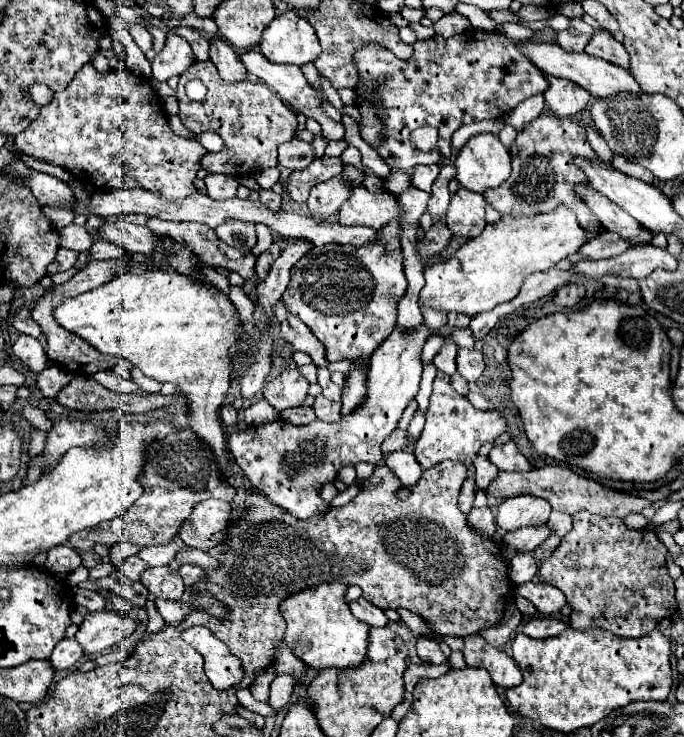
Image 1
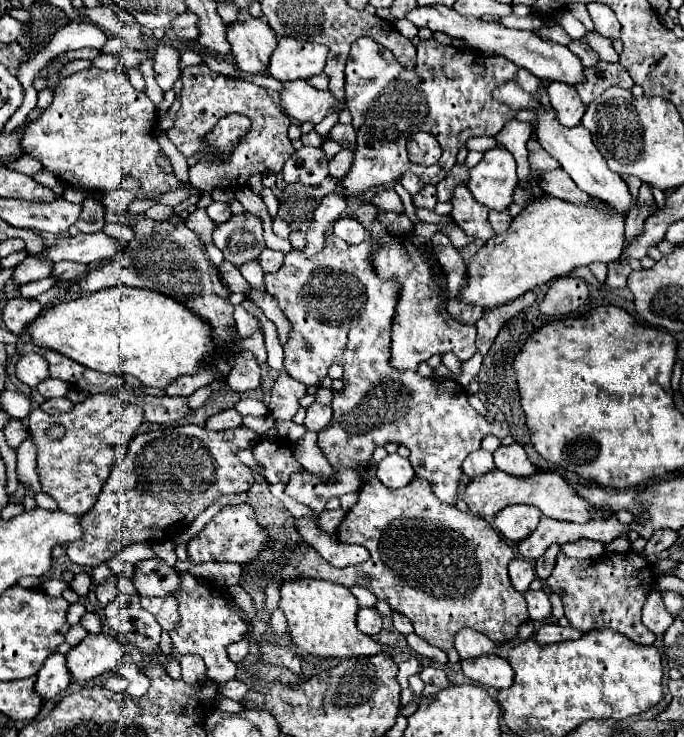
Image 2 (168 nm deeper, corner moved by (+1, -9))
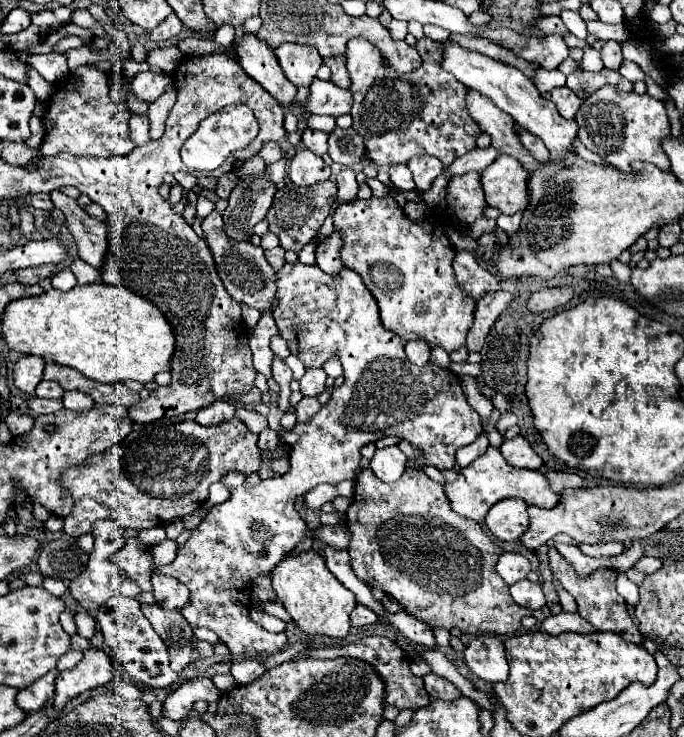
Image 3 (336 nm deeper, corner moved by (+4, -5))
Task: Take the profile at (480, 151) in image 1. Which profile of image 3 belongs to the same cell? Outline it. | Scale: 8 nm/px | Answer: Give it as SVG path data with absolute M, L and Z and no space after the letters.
M500 154L482 172L482 188L488 206L498 208L502 214L524 212L530 204L528 172L512 156Z

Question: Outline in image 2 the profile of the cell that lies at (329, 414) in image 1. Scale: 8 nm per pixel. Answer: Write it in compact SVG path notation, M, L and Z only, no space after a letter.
M313 402L307 408L307 418L305 418L305 428L319 432L325 430L327 426L331 426L331 418L333 418L333 410L331 406L323 406L319 402Z

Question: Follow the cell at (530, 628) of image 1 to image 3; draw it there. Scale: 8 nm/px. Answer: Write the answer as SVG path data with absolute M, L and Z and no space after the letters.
M560 612L556 616L550 616L550 618L546 618L542 622L540 630L546 632L546 634L554 634L554 636L558 636L562 632L578 632L578 634L592 634L592 632L596 632L596 628L590 622L586 622L578 612L574 612L574 614Z

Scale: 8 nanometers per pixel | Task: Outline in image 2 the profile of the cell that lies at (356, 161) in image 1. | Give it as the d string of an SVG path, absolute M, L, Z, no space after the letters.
M427 184L421 190L421 194L413 196L413 206L415 208L435 208L435 204L437 204L437 192L435 192L433 184Z

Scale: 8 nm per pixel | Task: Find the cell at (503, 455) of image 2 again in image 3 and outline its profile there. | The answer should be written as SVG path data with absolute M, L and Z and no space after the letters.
M522 434L512 440L504 440L500 450L502 450L502 456L506 458L506 462L516 468L538 470L542 466L542 458L532 450L530 442Z

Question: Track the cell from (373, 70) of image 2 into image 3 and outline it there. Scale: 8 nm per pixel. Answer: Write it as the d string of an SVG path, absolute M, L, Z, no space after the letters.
M354 38L348 42L346 58L348 58L348 72L352 78L350 92L354 96L354 106L350 110L354 124L352 128L364 138L366 152L370 160L378 166L392 166L392 164L406 164L412 156L430 154L442 160L444 166L450 166L458 156L464 156L472 148L476 148L476 138L480 134L480 128L470 118L470 114L464 108L466 92L464 84L460 84L450 72L440 68L442 52L438 50L434 40L418 40L418 48L422 48L422 66L410 74L398 74L396 70L388 68L382 62L382 54L376 46L372 46L368 40Z

